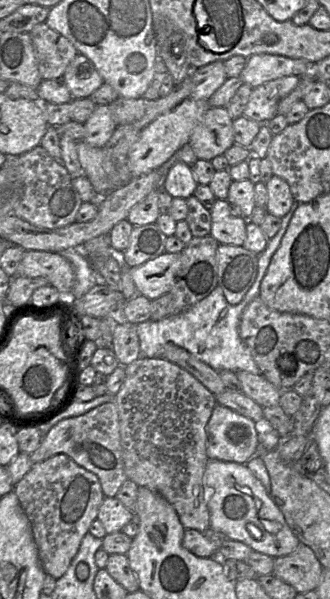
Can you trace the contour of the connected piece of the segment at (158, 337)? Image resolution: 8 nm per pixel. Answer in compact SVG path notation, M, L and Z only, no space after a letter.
M294 200L289 212L281 218L282 222L279 231L273 238L269 239L268 245L259 259L257 277L240 303L236 305L229 304L223 289L218 285L207 297L181 313L169 315L159 321L148 320L138 323L136 331L140 341L141 357L162 358L162 348L168 344L175 344L187 350L216 371L247 371L252 374L261 374L250 350L240 338L240 319L247 305L259 296L261 282L268 270L272 257L279 248L289 223L300 204L303 203Z

